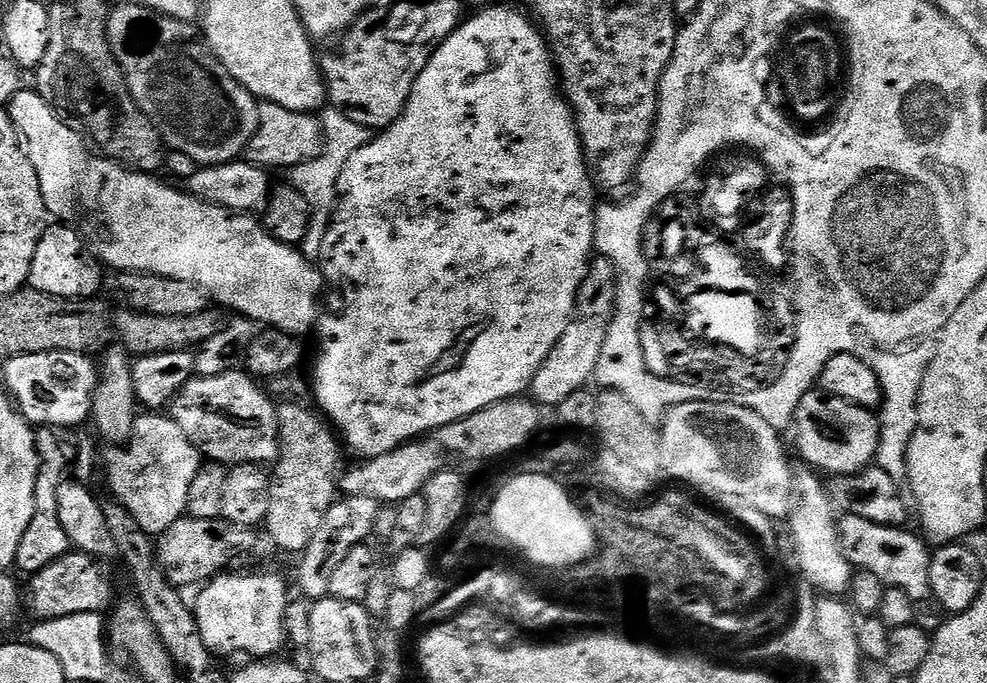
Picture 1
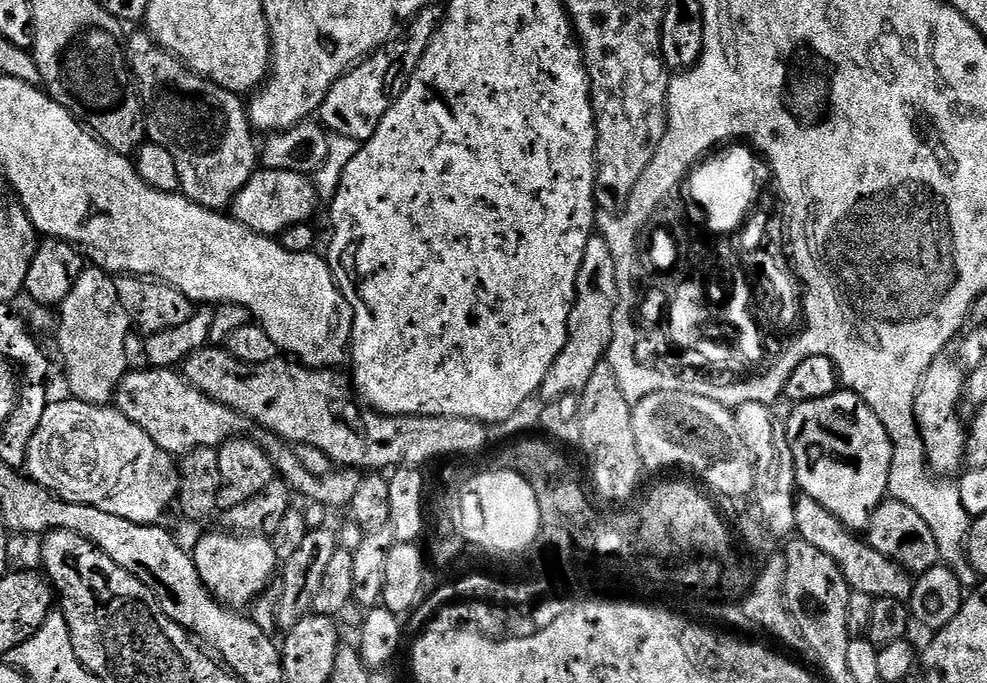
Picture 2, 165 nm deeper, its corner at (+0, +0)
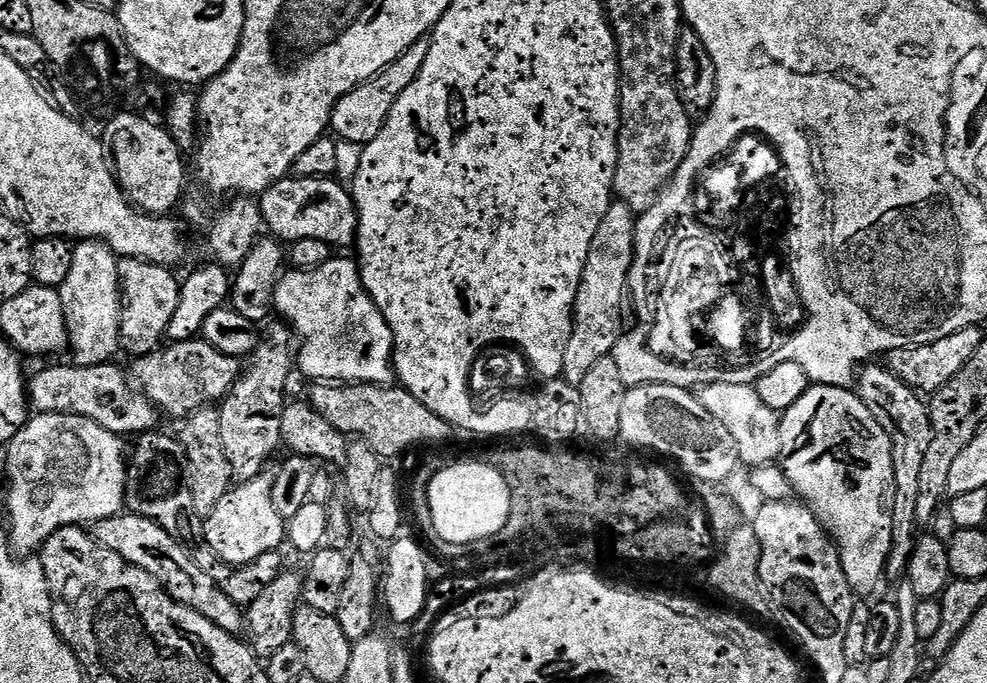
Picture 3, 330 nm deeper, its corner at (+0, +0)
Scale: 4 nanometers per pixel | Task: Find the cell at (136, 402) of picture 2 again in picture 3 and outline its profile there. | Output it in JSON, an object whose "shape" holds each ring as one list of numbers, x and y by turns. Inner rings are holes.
{"shape":[[116,362,98,366,68,364,56,364,53,368,44,368,33,380,31,377,27,381,26,391,33,413,66,414,69,412,75,416,90,418,90,422,98,422,98,426,110,430,121,438,132,438,137,434,153,431,157,427,157,409,153,408,137,391,129,373,125,369,123,372]]}

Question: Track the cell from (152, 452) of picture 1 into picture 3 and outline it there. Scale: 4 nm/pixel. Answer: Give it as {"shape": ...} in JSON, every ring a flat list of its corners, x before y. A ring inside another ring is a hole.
{"shape":[[41,412,33,415,29,419,28,425,6,446,6,452,8,452,8,533,6,533,6,539,13,553,35,553,43,548,48,538,60,528,91,526,98,520,121,515,126,504,124,492,128,489,128,469,130,467,129,461,126,459,126,444,125,448,124,444,125,441,121,437,114,435,114,433,102,426,98,426,98,422,90,422,90,418,82,418,69,412,66,414,46,414]]}

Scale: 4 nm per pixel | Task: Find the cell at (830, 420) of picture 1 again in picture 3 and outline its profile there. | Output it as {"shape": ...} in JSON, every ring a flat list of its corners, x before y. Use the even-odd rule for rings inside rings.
{"shape":[[813,383,780,416,780,457,778,463,793,493,816,516,840,554,840,565,853,593,868,592,884,576,884,563,892,549,892,503,894,466,890,438,871,419,855,391,847,387]]}

